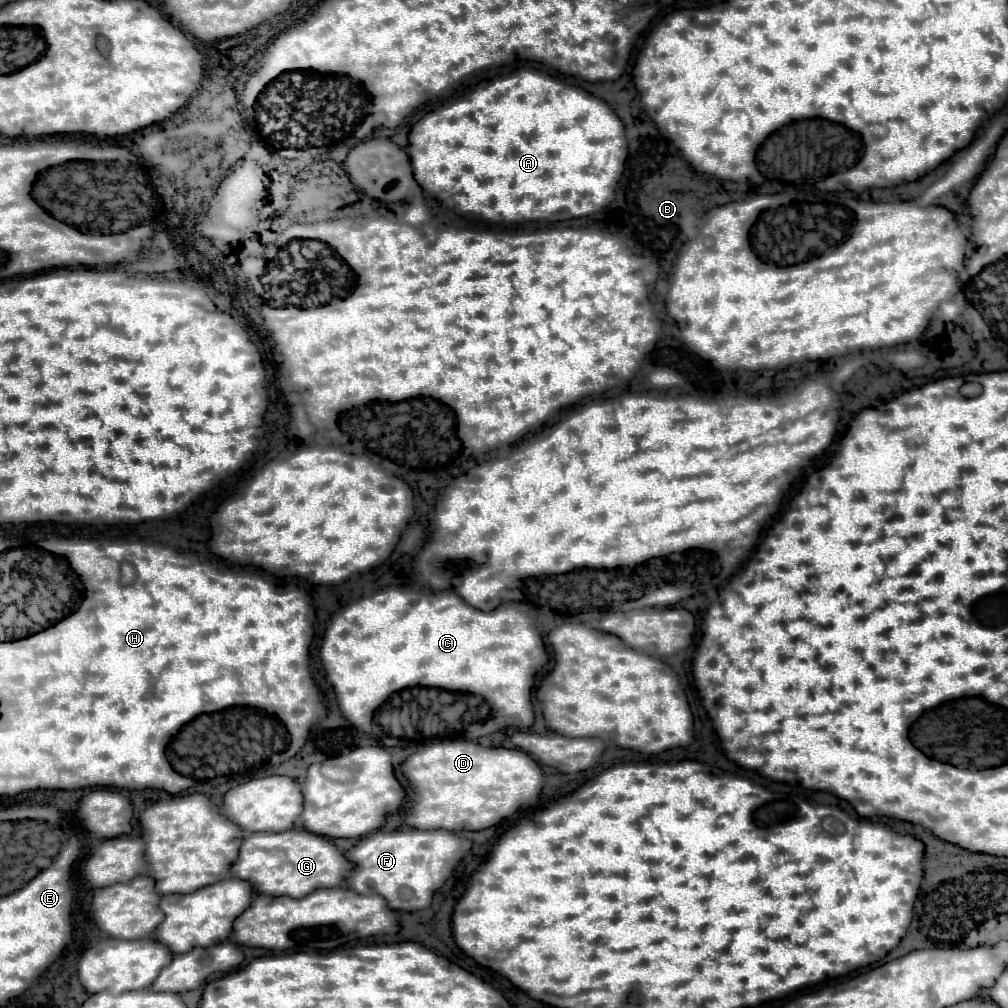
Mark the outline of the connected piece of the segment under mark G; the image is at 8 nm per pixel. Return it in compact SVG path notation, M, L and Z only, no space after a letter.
M302 828L286 830L280 834L248 834L242 840L238 860L234 860L230 866L230 872L236 878L254 882L254 890L258 890L258 894L286 894L292 898L302 898L310 894L310 890L318 890L322 886L342 886L348 870L350 862L334 844Z

